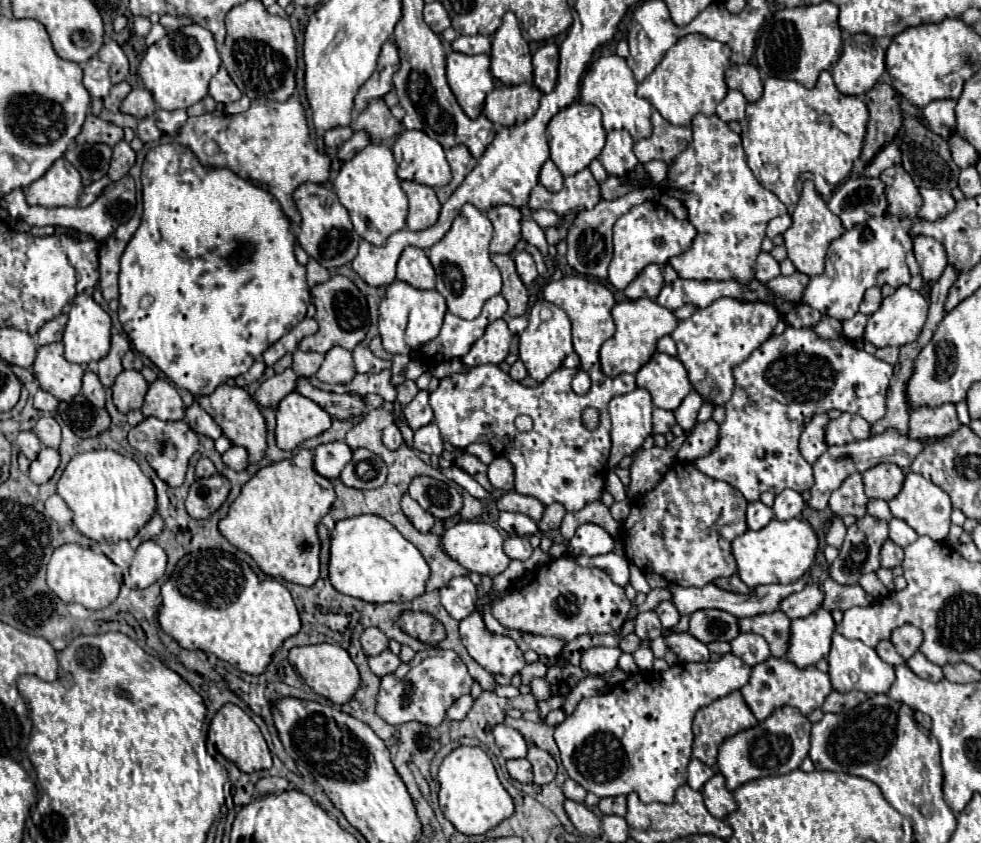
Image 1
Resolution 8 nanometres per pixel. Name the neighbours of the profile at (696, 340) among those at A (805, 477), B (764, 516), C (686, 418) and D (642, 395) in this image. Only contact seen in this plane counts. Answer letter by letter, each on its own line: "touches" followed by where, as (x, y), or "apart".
A: touches (741, 363)
B: apart
C: touches (699, 394)
D: apart

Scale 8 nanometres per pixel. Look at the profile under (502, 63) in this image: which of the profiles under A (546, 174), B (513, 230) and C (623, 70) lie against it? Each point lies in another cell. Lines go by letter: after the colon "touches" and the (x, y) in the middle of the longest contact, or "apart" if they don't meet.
A: apart
B: apart
C: apart

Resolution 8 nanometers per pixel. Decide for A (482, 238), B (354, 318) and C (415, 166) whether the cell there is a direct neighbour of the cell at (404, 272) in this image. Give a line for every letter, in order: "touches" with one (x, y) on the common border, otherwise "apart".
A: touches (432, 267)
B: apart
C: apart

